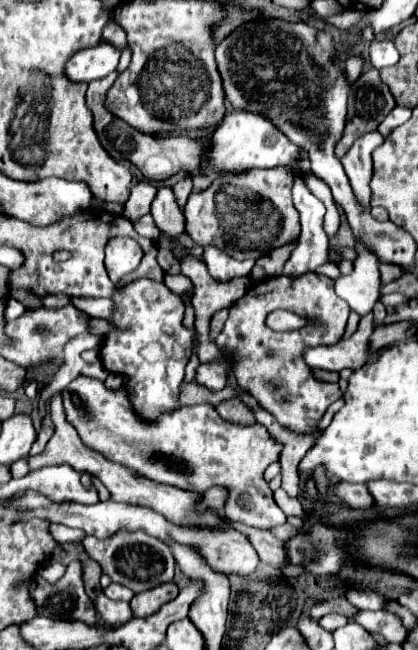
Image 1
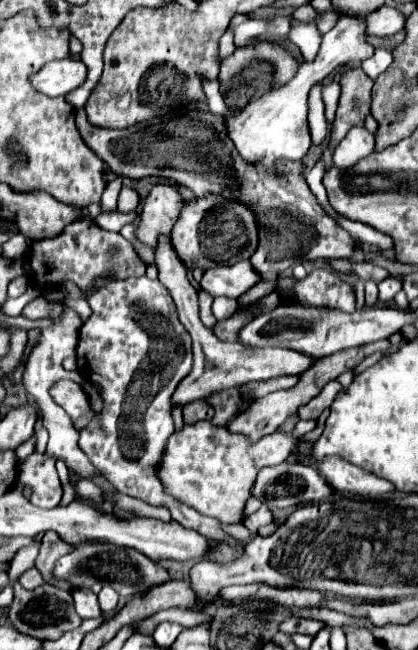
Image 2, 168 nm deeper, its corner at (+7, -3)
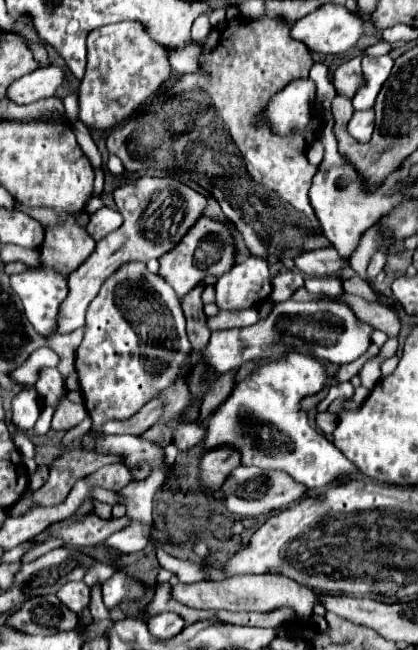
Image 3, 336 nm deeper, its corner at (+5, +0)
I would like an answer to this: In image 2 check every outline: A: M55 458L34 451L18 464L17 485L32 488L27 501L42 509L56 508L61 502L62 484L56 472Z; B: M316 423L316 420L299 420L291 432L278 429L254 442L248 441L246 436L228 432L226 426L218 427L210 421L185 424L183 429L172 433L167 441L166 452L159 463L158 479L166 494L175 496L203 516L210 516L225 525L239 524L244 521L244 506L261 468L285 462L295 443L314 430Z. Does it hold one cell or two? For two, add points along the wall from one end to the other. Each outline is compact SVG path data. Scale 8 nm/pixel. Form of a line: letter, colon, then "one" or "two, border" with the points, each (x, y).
A: one
B: one

